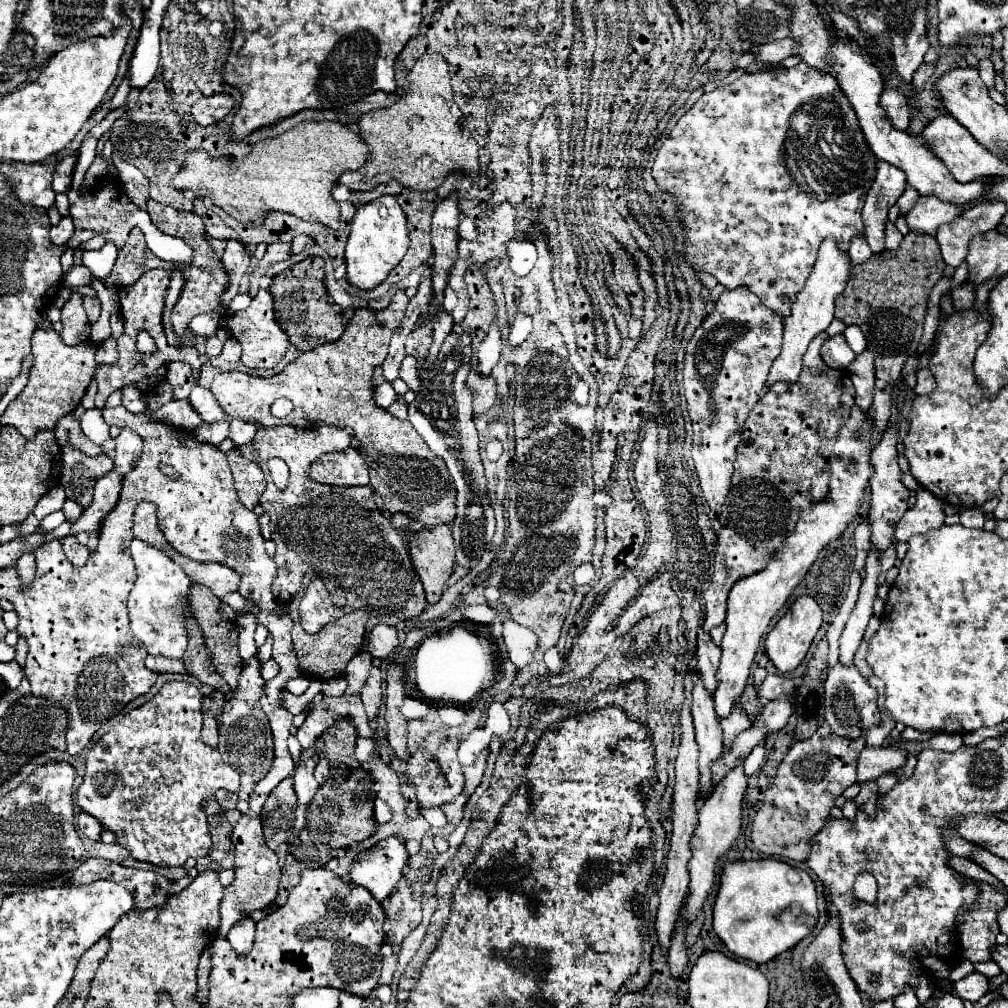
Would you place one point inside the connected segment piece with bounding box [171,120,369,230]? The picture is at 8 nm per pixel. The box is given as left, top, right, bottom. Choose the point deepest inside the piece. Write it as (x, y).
(294, 172)

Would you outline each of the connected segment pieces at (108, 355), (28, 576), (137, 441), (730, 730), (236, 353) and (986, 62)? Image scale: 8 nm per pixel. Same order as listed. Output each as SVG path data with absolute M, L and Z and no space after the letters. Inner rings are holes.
M111 336L111 338L107 338L105 342L101 342L101 344L97 346L97 356L95 356L95 360L97 360L99 364L111 364L115 358L117 358L117 342L115 342L115 338Z
M27 554L27 556L21 556L19 562L17 562L17 576L23 584L31 584L31 580L35 578L35 556L33 554Z
M121 428L121 434L117 436L117 454L115 454L115 470L125 476L129 470L135 468L137 460L141 458L143 440L141 436L131 428Z
M735 702L731 714L721 720L721 728L723 728L723 752L729 754L729 752L731 752L731 746L733 746L733 740L735 740L741 732L749 730L751 726L753 726L751 718L747 716L745 710L741 710L739 702Z
M229 338L225 344L223 344L223 349L221 354L217 357L212 357L209 362L214 367L220 367L221 364L225 362L239 362L241 360L241 346L237 344L237 340Z
M989 58L979 61L978 67L980 78L984 84L989 88L995 87L995 71L994 65Z

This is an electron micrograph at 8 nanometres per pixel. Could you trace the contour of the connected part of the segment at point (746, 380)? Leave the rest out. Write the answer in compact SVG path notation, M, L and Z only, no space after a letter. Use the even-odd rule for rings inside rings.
M749 288L725 290L715 310L691 336L685 352L683 388L693 422L693 462L707 496L725 494L731 486L735 450L749 412L767 392L767 374L781 350L783 316L767 308Z

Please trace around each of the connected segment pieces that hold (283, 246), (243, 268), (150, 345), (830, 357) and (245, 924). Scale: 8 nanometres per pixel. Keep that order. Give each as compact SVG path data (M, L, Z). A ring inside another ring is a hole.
M273 242L267 246L267 254L253 270L253 276L263 276L265 270L269 270L275 262L281 262L285 258L291 258L291 242Z
M229 240L225 254L223 254L223 266L229 272L229 288L221 297L221 308L228 308L230 302L239 292L239 280L251 266L251 254L247 252L245 244L239 240Z
M141 330L141 332L139 332L139 352L143 352L143 354L153 354L155 350L157 350L155 340L153 340L145 330Z
M837 334L837 336L825 340L825 344L821 348L821 358L825 360L825 364L829 368L845 370L855 360L855 352L849 348L845 336Z
M243 918L229 930L227 940L231 948L239 952L241 956L249 954L249 950L253 948L253 940L255 940L255 922L251 918Z

